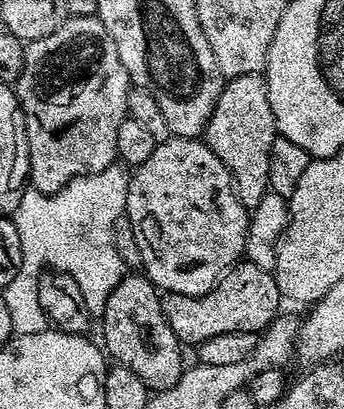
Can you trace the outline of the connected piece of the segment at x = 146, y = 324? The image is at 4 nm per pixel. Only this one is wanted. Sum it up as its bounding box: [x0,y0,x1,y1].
[100,275,184,393]

